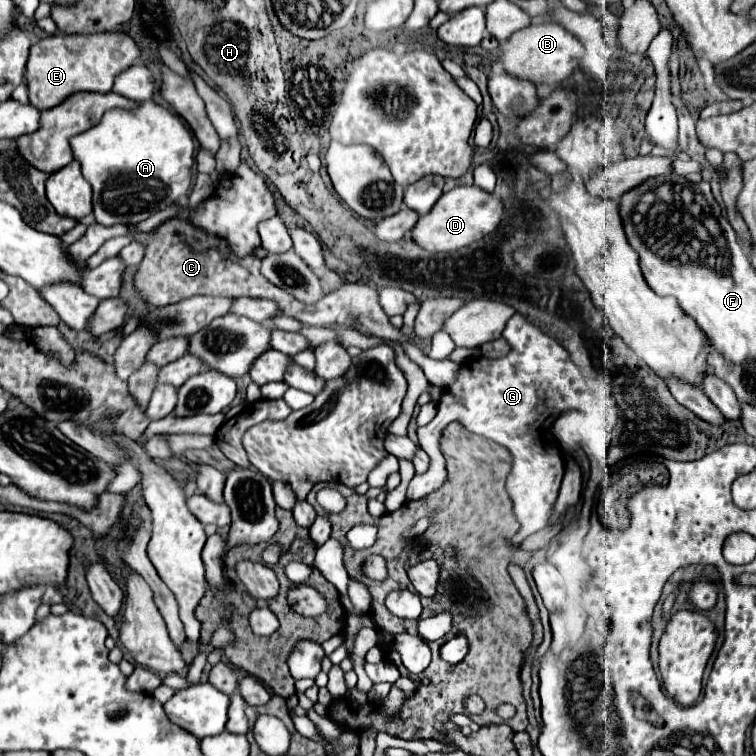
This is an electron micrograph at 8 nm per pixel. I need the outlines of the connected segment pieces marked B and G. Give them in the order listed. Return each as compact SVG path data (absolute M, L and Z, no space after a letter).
M541 22L541 24L531 24L515 34L507 42L501 44L497 62L501 64L507 74L515 74L515 78L523 78L535 84L559 84L567 80L575 68L579 68L579 62L585 56L585 48L581 42L569 34L561 24L557 22Z
M515 312L509 318L502 336L511 344L511 352L497 360L477 358L475 362L461 364L455 382L443 388L443 396L437 402L437 416L429 424L418 427L420 447L429 455L430 463L426 473L411 480L406 498L407 501L423 498L438 490L447 479L439 438L445 426L457 420L467 430L511 450L513 468L507 478L507 492L513 502L515 520L521 526L515 538L527 538L547 526L565 472L561 446L551 430L553 422L567 410L583 412L591 400L591 392L569 352L535 324L527 322L523 314Z

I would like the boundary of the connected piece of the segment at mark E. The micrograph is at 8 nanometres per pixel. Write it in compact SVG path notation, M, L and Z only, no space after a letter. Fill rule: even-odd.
M113 32L113 34L57 34L57 36L47 36L41 38L31 46L31 54L27 60L25 68L25 84L29 90L29 104L35 106L37 110L49 110L57 104L61 104L67 96L75 92L109 92L113 88L113 80L117 74L127 70L131 64L135 64L139 58L139 48L137 44L123 32ZM69 48L79 48L79 54L73 54Z

